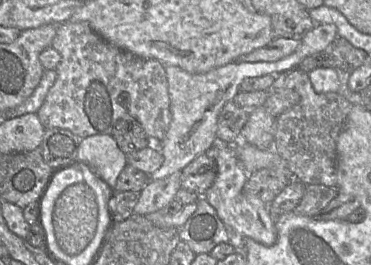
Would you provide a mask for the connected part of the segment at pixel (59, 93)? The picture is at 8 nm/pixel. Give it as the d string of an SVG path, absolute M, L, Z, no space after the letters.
M64 22L58 25L52 48L61 56L55 69L56 80L49 89L37 116L44 129L65 129L80 139L93 135L111 135L115 123L122 116L131 116L145 130L154 143L166 135L172 115L165 65L156 59L136 56L104 40L86 22Z

